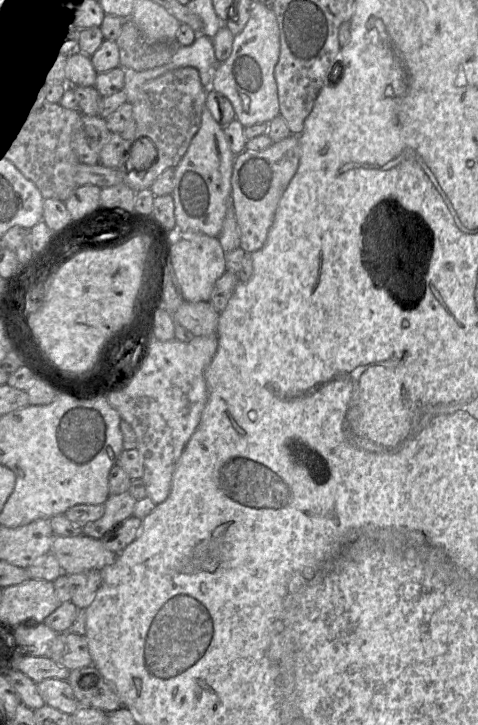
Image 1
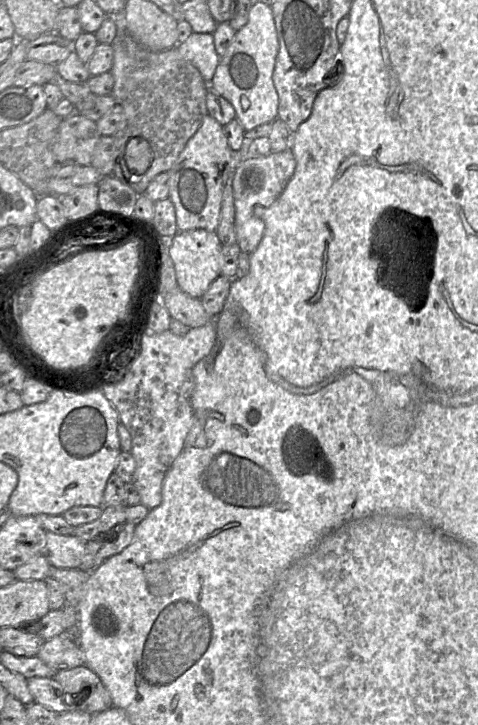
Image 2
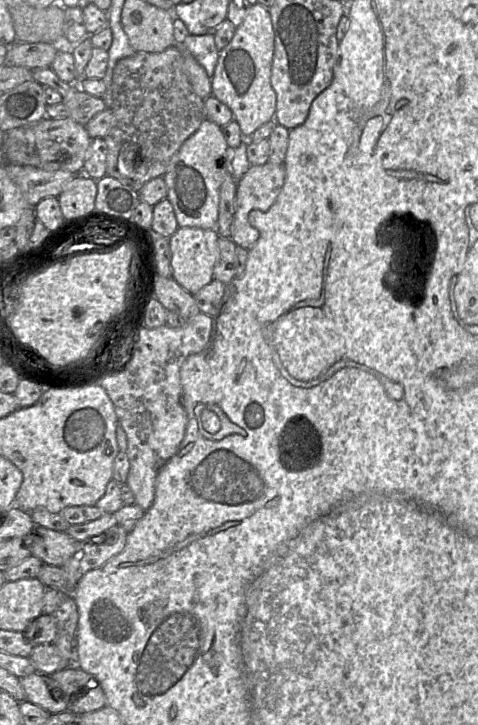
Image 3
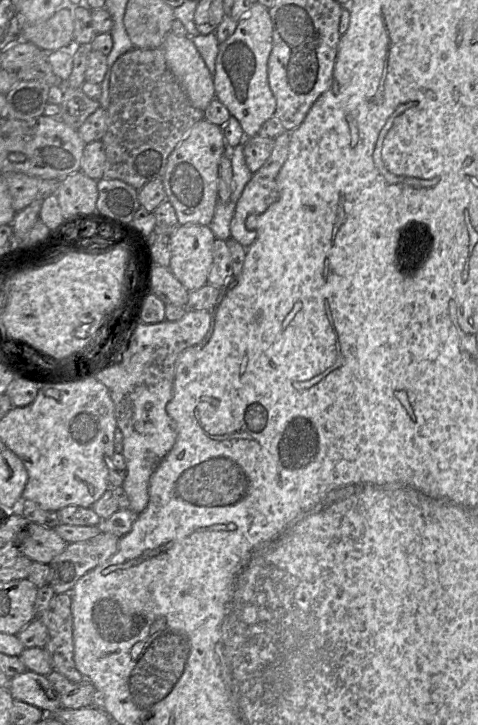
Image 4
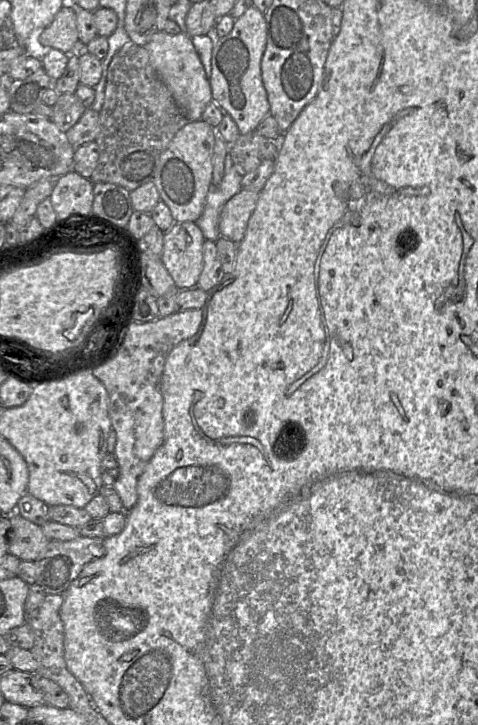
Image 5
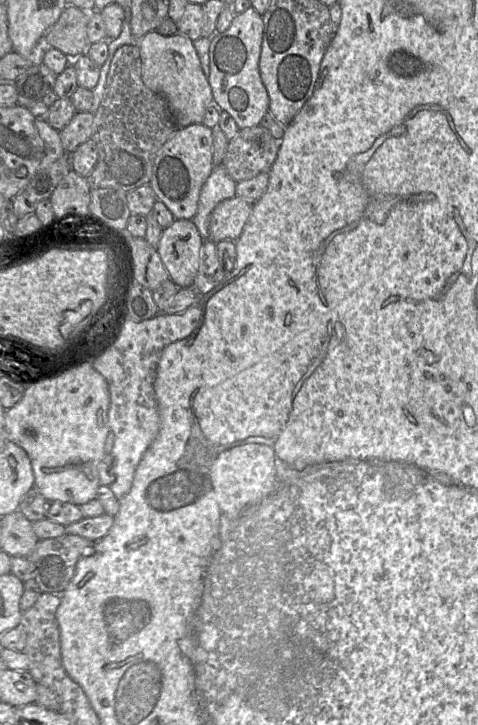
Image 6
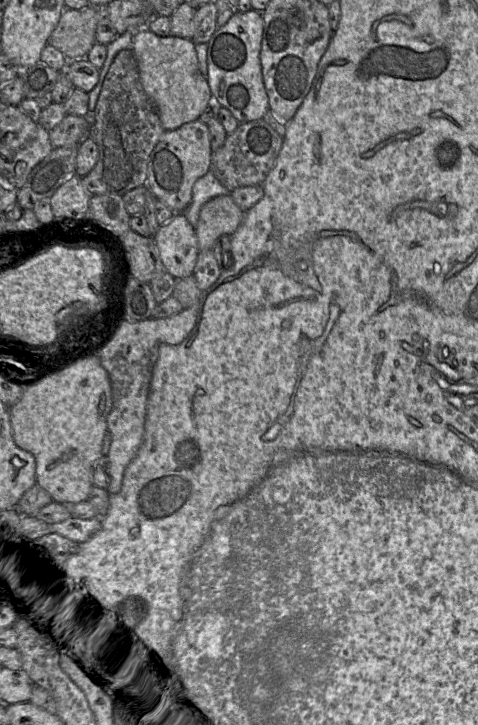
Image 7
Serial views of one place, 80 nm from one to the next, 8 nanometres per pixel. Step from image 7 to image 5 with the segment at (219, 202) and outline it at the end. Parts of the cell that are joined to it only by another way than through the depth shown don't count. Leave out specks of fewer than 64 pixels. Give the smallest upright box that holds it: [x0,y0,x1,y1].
[218,189,260,244]

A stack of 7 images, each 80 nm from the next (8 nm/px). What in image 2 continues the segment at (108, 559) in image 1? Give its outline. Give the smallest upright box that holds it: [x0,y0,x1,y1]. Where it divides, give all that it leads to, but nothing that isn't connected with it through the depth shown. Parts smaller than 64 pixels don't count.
[42,531,86,569]

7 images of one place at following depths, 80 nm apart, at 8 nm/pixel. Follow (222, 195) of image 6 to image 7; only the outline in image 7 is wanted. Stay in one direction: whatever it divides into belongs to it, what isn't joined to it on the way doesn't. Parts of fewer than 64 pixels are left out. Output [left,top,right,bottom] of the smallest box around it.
[182,170,229,229]

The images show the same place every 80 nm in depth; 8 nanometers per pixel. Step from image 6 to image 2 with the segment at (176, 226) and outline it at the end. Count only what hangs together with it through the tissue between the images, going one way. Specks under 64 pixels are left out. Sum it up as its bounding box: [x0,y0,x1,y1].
[169,229,222,299]

